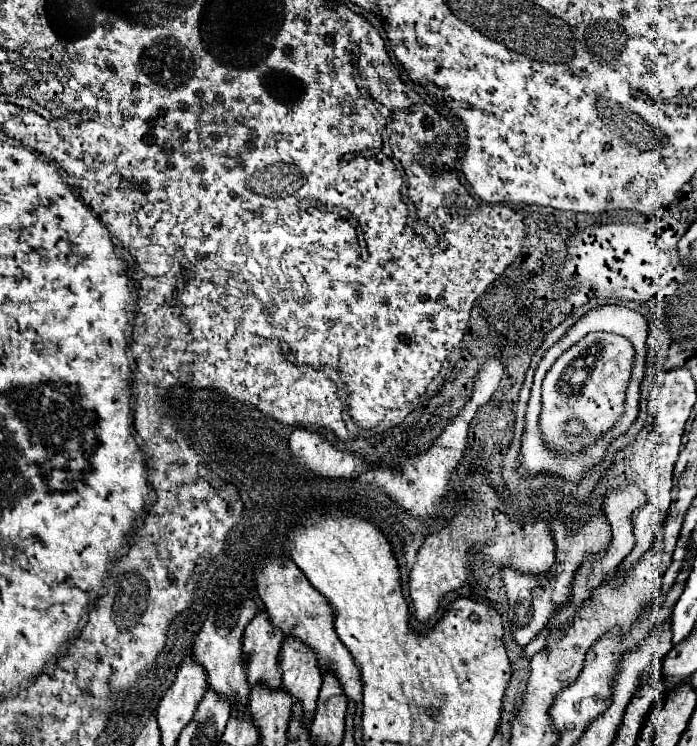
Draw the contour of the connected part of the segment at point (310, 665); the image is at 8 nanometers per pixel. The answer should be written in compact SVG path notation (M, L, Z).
M289 635L283 641L279 667L283 673L285 691L289 691L289 695L293 695L293 699L303 707L303 723L309 723L313 719L323 681L315 651L301 639Z

